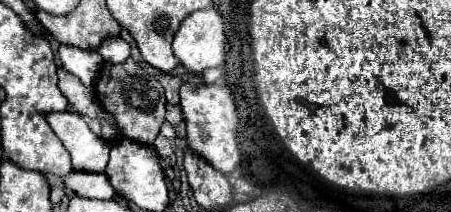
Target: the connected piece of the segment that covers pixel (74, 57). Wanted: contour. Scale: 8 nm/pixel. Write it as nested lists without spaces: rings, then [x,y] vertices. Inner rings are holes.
[[[62,44],[58,51],[61,65],[77,75],[85,87],[93,87],[95,79],[99,75],[99,67],[103,65],[103,59],[97,51],[83,51],[79,47]]]

